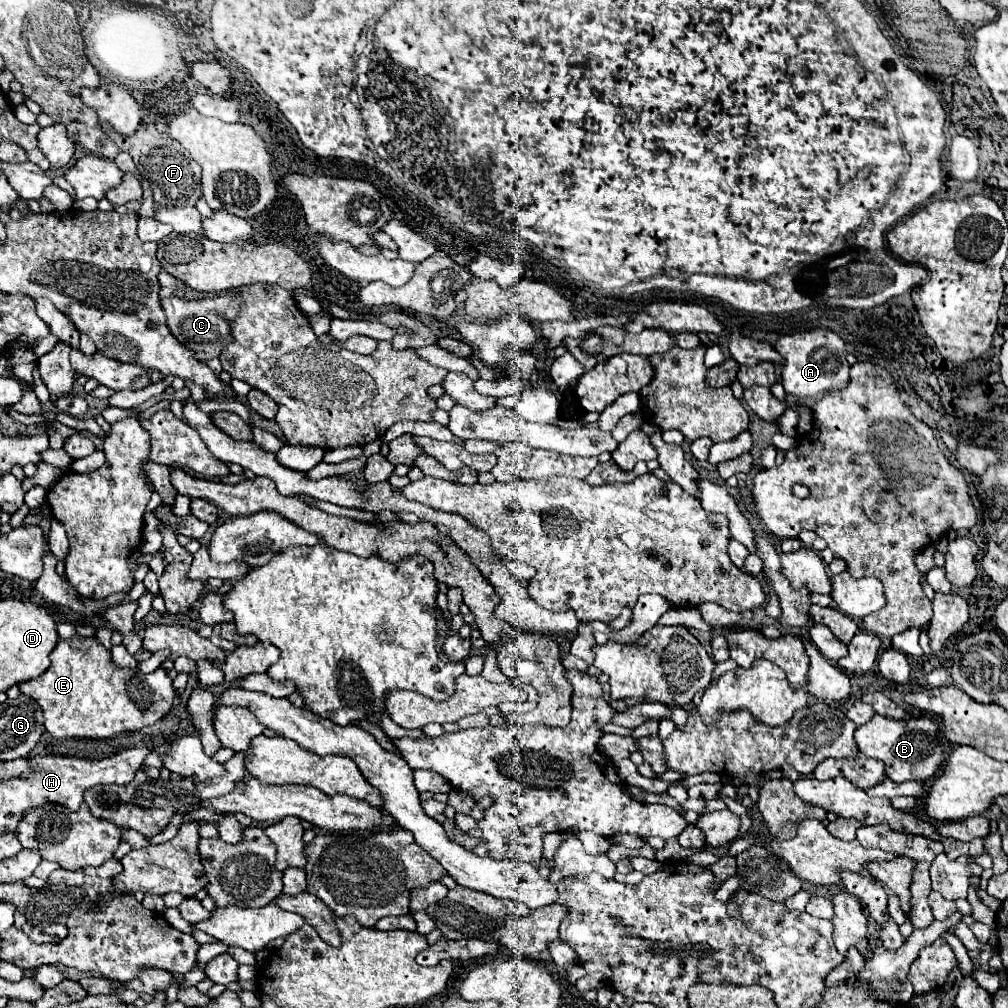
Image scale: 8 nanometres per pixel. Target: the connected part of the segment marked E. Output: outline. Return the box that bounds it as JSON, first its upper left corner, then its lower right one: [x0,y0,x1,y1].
[19,635,175,739]

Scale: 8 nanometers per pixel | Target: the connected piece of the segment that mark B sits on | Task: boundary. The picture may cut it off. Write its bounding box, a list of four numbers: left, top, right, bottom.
[855,715,945,783]

